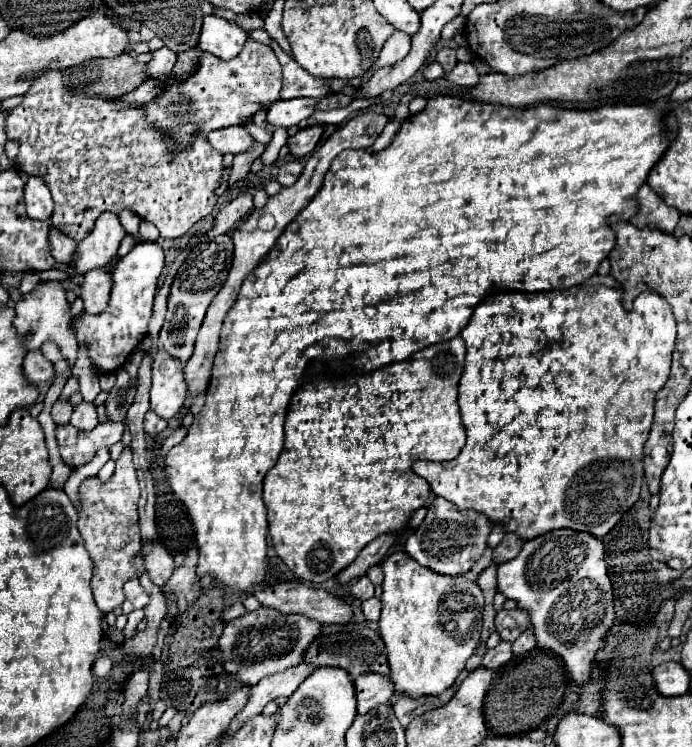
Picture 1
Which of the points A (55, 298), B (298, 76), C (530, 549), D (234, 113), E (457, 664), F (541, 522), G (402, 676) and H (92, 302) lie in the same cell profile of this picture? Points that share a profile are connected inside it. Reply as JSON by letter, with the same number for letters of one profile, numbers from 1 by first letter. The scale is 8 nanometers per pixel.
{"A":1,"B":2,"C":3,"D":4,"E":5,"F":6,"G":5,"H":7}

